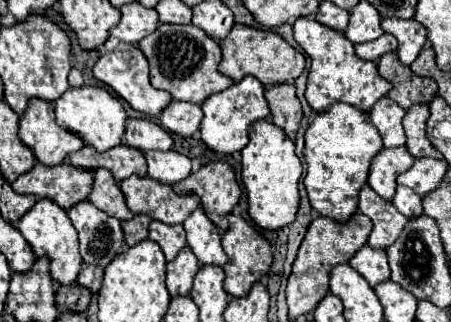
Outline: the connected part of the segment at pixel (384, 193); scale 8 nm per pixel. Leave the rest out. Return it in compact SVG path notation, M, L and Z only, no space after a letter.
M405 147L399 149L383 149L371 163L369 181L367 185L385 201L391 201L397 189L397 177L411 169L415 159L405 151Z

